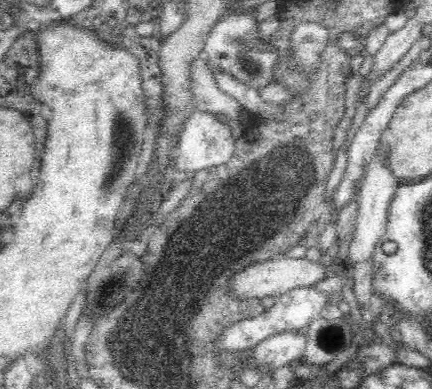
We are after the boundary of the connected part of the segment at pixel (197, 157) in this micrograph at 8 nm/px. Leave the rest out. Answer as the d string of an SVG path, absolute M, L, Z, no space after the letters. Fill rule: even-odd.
M194 109L183 125L180 138L178 145L180 155L174 160L179 172L192 175L202 170L208 173L212 167L223 166L234 156L236 141L232 137L232 127L213 114L199 113Z

